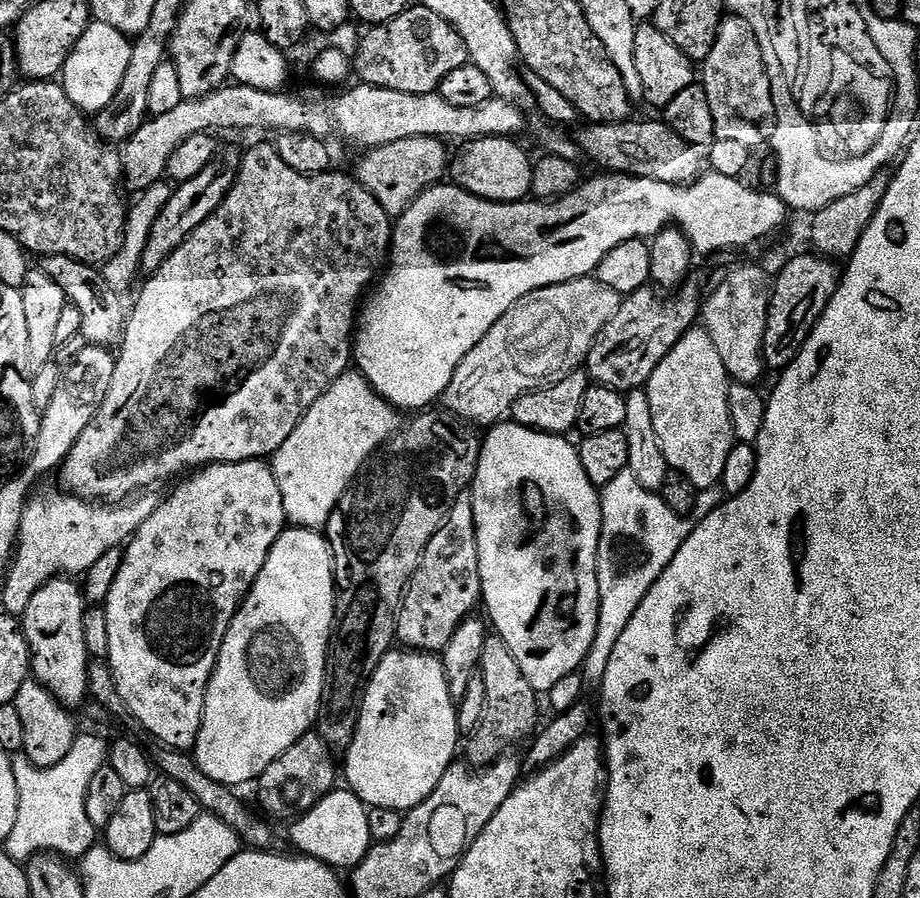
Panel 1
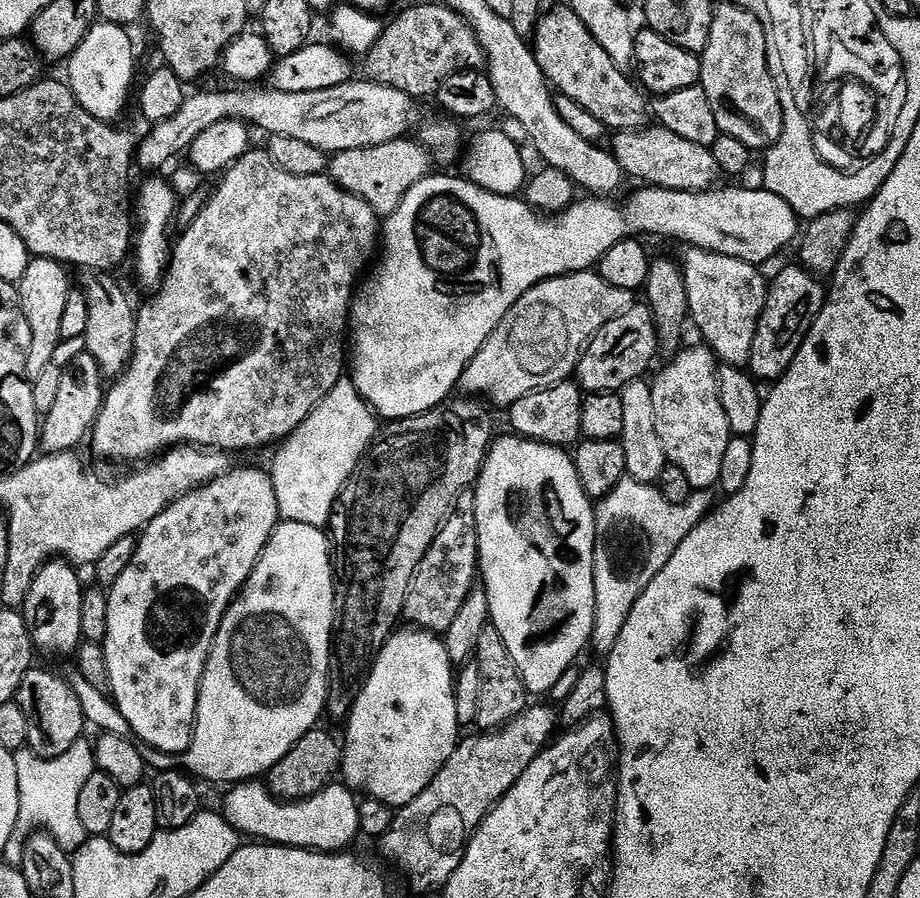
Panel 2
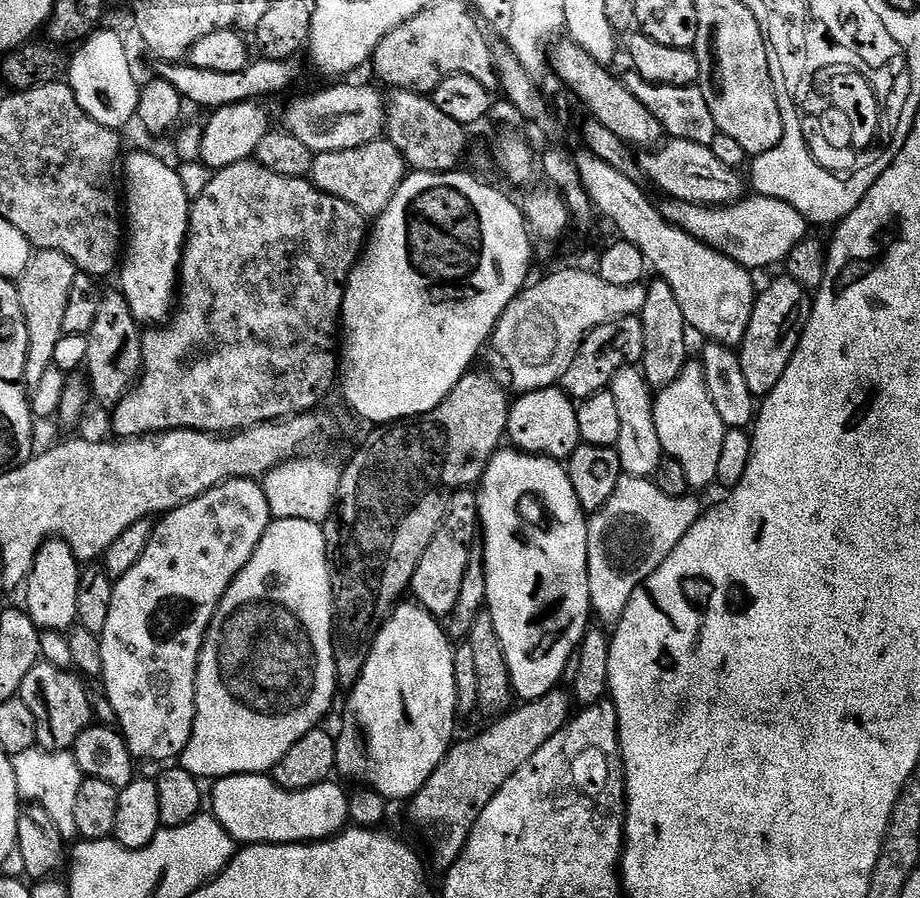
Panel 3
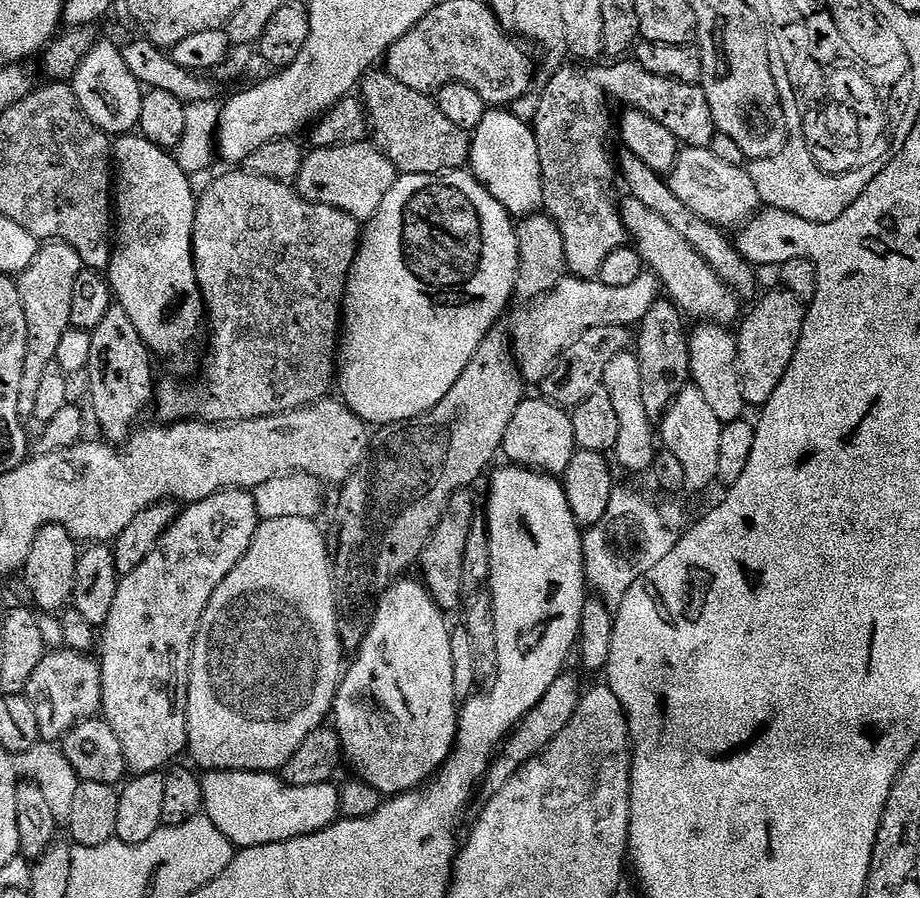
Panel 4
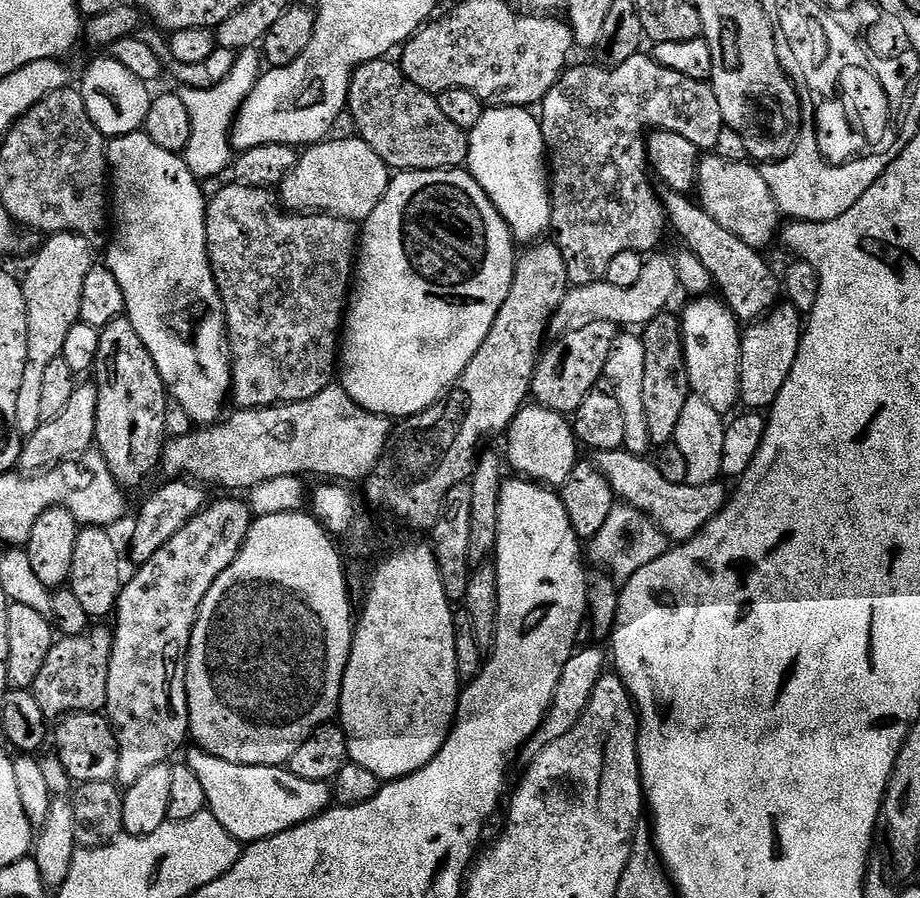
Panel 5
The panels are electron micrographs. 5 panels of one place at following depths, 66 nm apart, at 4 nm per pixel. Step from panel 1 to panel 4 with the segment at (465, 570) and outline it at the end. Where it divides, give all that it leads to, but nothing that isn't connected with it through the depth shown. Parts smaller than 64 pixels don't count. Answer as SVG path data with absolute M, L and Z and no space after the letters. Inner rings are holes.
M471 491L455 492L444 507L442 518L430 538L430 542L424 547L424 554L420 557L419 567L424 567L422 583L432 595L432 600L440 607L440 611L451 614L460 604L460 595L466 592L464 582L464 567L462 558L466 555L466 542L470 539L470 526L472 519L478 515L476 500Z

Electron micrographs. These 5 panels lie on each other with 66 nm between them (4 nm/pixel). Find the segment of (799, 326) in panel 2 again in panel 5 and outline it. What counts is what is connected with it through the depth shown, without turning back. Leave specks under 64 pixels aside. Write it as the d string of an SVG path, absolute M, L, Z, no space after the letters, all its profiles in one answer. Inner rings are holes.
M791 306L777 307L767 316L749 323L743 329L736 365L740 379L739 403L748 407L745 409L767 410L771 408L786 382L788 372L792 369L801 335L801 313Z

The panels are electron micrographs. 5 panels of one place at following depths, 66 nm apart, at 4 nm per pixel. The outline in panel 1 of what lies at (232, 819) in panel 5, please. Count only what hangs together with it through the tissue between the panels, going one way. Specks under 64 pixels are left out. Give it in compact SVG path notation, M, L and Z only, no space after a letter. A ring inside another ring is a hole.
M333 790L312 809L291 821L292 844L297 853L321 860L329 868L351 870L366 858L373 846L368 808L350 790Z

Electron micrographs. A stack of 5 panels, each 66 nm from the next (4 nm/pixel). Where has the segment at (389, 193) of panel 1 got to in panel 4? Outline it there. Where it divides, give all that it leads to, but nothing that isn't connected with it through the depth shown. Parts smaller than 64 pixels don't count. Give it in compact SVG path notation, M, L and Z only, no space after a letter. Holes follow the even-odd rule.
M357 142L341 144L338 148L317 148L305 155L298 177L298 192L311 204L340 208L346 215L367 222L378 206L382 206L382 198L386 198L397 175L396 167L371 143Z

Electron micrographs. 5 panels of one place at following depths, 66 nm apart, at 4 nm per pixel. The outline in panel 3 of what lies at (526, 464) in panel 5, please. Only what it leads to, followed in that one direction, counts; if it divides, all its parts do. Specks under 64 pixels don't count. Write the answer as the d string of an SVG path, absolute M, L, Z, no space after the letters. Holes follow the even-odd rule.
M560 386L517 395L508 409L506 436L511 447L531 456L549 456L551 460L567 461L582 442L578 434L576 404Z

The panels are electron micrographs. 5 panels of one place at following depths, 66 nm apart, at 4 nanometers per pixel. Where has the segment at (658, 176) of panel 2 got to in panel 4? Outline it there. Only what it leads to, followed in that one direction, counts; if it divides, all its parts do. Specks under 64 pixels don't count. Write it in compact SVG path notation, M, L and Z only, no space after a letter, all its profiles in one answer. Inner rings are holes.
M685 147L676 159L672 171L667 173L666 179L670 190L676 195L678 202L682 202L682 206L694 210L694 214L721 230L739 229L762 208L758 186L751 171L739 164L722 162L722 158L713 154L711 147Z

